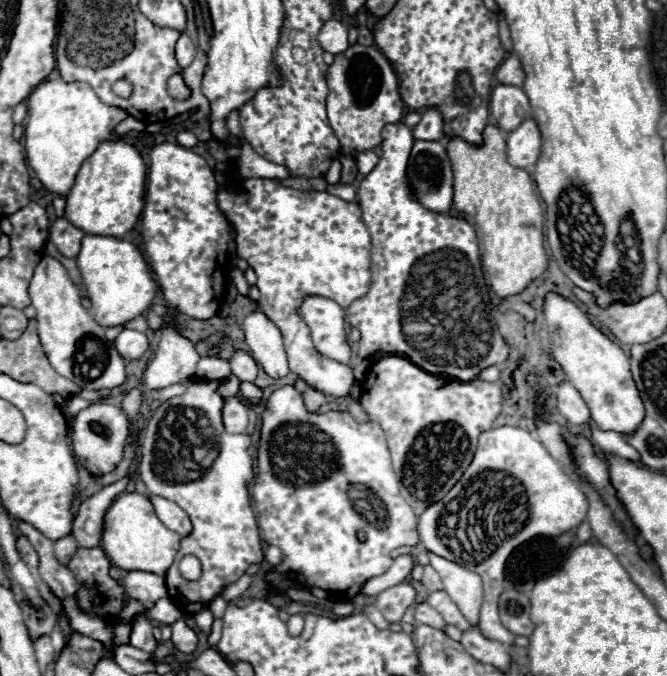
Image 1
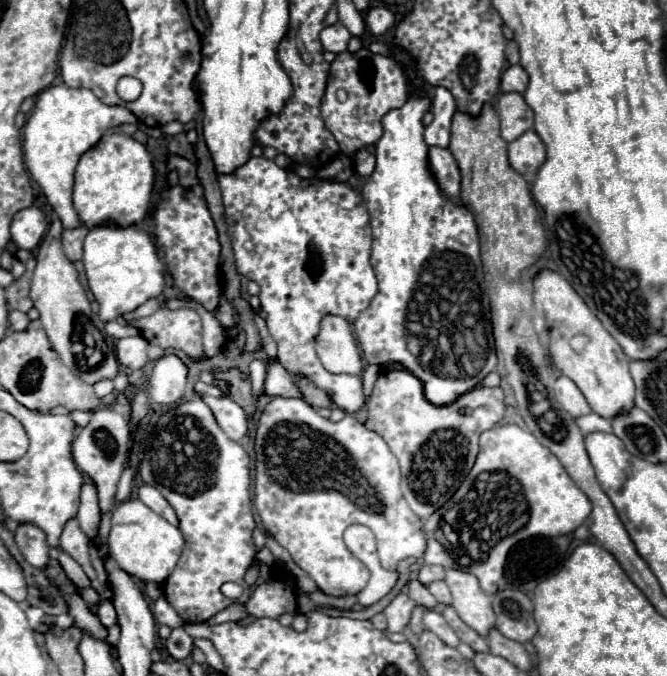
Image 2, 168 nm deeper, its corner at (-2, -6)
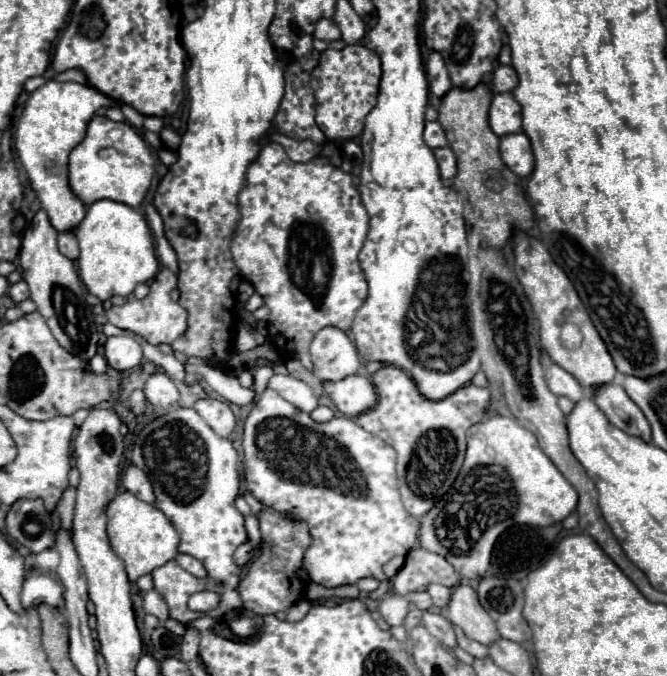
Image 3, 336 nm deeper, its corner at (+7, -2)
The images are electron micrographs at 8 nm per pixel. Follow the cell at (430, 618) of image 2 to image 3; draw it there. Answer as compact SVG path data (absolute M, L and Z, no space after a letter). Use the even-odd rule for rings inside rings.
M424 612L422 616L422 626L432 634L436 636L442 644L446 644L448 648L454 648L456 646L456 634L454 634L454 628L452 624L438 612Z

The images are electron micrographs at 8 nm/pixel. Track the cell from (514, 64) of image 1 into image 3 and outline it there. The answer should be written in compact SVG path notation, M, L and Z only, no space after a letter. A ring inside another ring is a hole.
M498 66L492 76L492 90L498 92L512 92L518 84L518 74L512 66Z

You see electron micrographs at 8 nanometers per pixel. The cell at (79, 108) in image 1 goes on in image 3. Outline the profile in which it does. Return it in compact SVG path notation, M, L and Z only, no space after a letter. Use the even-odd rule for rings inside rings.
M50 80L30 94L22 118L18 119L14 127L14 147L19 160L30 176L32 188L38 194L38 200L46 210L50 224L58 232L74 230L86 216L88 206L70 190L68 156L72 148L76 148L82 142L86 126L92 120L92 116L100 108L108 106L118 106L118 104L90 86L78 82Z

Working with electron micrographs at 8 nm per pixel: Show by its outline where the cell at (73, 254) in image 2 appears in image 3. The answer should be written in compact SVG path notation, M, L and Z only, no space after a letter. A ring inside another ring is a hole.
M70 230L70 232L60 232L58 236L58 248L60 252L70 258L70 260L76 260L78 258L78 240L76 240L76 234Z

